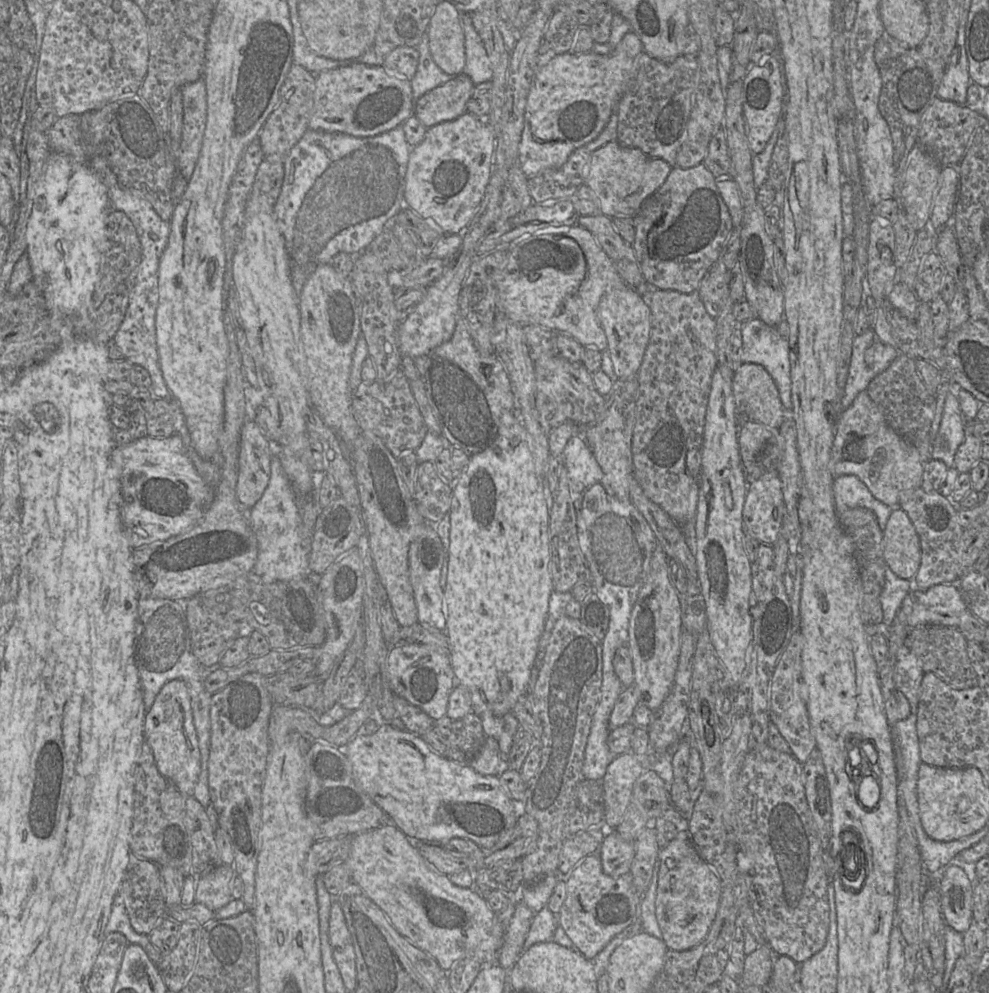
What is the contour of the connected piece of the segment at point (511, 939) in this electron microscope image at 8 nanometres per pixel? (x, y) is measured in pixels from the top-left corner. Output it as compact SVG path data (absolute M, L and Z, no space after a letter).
M517 899L515 912L505 930L502 947L498 954L498 965L504 970L510 971L523 953L523 945L534 914L521 899Z

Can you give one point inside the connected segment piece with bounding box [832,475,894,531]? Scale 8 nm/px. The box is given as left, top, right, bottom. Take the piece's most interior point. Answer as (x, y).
(849, 492)

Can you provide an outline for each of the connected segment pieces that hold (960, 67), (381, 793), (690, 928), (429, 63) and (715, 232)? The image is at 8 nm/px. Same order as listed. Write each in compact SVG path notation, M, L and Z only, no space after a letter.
M963 40L959 41L958 46L952 50L948 66L938 87L937 97L965 105L970 83L965 40Z
M384 724L371 735L355 735L344 754L360 788L412 841L440 844L461 837L490 850L517 822L516 800L509 797L497 775L482 775L468 764L442 757L408 730Z
M679 833L659 852L660 869L656 891L656 918L668 950L686 951L700 944L715 920L721 882L701 858L689 833Z
M427 30L423 34L417 50L419 52L418 66L415 75L410 79L414 103L425 93L454 77L443 72L433 60L429 50Z
M700 163L692 168L673 166L663 185L641 205L633 216L635 240L632 248L642 275L651 289L696 292L707 271L714 265L733 228L732 220L713 174Z

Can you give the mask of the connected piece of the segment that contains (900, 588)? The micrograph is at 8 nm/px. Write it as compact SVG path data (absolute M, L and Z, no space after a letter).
M886 564L885 582L879 595L885 624L889 626L893 624L903 600L913 588L913 580L900 578Z

